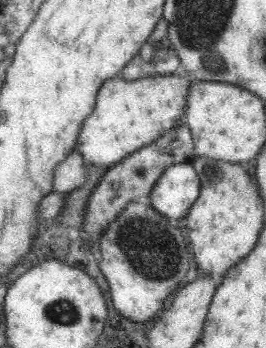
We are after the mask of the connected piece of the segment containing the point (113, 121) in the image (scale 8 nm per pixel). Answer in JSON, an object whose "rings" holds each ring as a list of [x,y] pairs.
{"rings":[[[183,73],[152,75],[127,81],[109,78],[99,86],[92,112],[83,120],[76,148],[85,166],[108,168],[125,155],[143,148],[178,124],[186,106],[188,83]]]}

